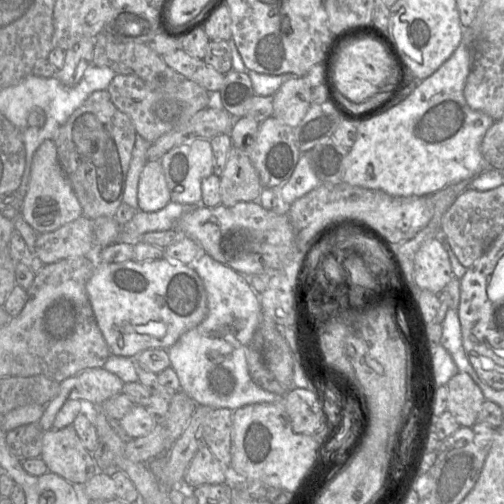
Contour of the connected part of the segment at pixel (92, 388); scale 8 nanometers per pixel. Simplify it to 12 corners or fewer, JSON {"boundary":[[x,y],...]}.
{"boundary":[[104,367],[60,382],[38,421],[44,430],[68,399],[101,405],[124,382]]}

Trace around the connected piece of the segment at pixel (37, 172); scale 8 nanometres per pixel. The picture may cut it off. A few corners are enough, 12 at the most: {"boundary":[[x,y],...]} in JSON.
{"boundary":[[53,140],[33,155],[21,215],[39,233],[83,216]]}

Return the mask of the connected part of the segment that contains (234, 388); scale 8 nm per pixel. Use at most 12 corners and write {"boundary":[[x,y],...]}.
{"boundary":[[208,254],[191,266],[208,313],[167,349],[180,389],[231,410],[282,399],[247,347],[262,321],[254,280]]}

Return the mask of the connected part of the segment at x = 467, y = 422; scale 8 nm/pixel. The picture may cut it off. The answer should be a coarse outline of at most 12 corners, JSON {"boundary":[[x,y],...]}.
{"boundary":[[465,372],[446,385],[447,410],[460,426],[473,427],[485,401]]}

